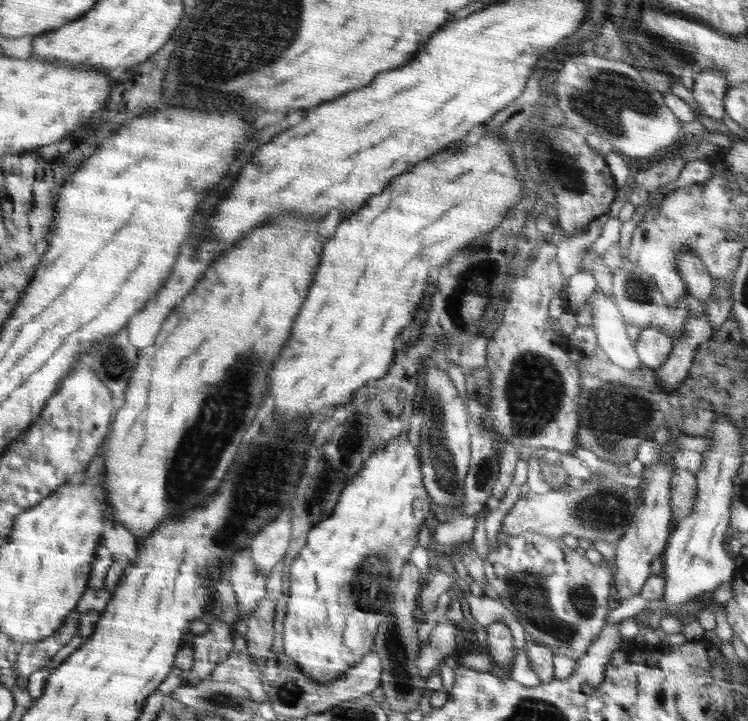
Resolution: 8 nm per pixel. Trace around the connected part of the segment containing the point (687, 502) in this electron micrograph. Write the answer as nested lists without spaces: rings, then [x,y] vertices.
[[[676,469],[671,480],[671,514],[678,524],[690,517],[697,496],[697,476],[688,470]]]

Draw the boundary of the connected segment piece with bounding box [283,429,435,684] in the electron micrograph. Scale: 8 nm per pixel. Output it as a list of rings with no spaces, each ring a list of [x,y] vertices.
[[[406,429],[406,431],[402,431],[402,434],[398,435],[398,437],[390,439],[388,443],[382,445],[378,451],[374,452],[374,454],[364,462],[360,472],[350,478],[346,486],[344,486],[332,514],[330,514],[326,520],[322,520],[318,525],[314,525],[308,532],[304,548],[302,548],[299,556],[289,567],[290,588],[287,611],[283,623],[284,653],[292,659],[292,662],[295,662],[296,666],[300,667],[300,671],[302,671],[304,675],[314,679],[314,681],[318,681],[318,683],[326,684],[326,681],[334,681],[334,679],[342,677],[350,667],[356,665],[365,654],[373,649],[379,623],[382,617],[387,615],[392,604],[394,604],[395,586],[398,584],[400,578],[400,570],[404,569],[404,566],[407,566],[412,551],[418,546],[420,527],[422,524],[425,524],[426,518],[430,512],[435,510],[423,484],[422,463],[420,463],[418,448],[418,442],[414,444],[414,442],[410,441],[408,429]]]

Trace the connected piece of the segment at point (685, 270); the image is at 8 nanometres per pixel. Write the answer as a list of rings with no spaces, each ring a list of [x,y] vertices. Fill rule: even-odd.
[[[682,250],[676,256],[676,271],[682,275],[689,289],[689,295],[698,301],[707,302],[712,297],[714,282],[708,274],[706,266],[700,262],[698,256],[694,256],[690,250]]]

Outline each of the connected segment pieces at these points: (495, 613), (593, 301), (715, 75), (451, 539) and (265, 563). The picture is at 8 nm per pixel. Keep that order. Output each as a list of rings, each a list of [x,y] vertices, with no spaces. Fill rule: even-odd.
[[[469,594],[467,600],[470,606],[470,612],[474,620],[478,622],[480,626],[486,628],[490,624],[502,622],[513,630],[516,648],[525,644],[525,631],[519,624],[518,618],[516,618],[501,602],[484,594],[481,596]]]
[[[597,285],[597,290],[586,300],[586,303],[589,303],[592,307],[592,327],[594,327],[597,345],[604,351],[609,363],[620,368],[628,368],[629,371],[640,368],[642,366],[641,360],[635,351],[634,342],[630,340],[628,333],[626,333],[626,322],[618,307],[614,304],[614,300],[605,296]]]
[[[706,70],[694,76],[692,95],[699,105],[697,116],[708,116],[714,122],[722,122],[724,112],[724,96],[730,88],[725,74],[720,70]]]
[[[478,514],[472,516],[452,515],[446,520],[441,520],[436,532],[431,536],[438,544],[455,546],[460,542],[471,540],[478,520]]]
[[[285,509],[272,523],[263,527],[248,548],[249,558],[258,572],[270,576],[272,568],[285,556],[291,535],[291,510]]]

